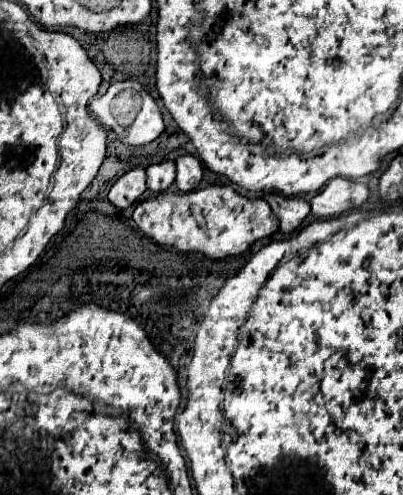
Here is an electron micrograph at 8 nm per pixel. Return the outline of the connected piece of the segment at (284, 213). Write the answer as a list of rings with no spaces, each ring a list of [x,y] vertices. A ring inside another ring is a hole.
[[[265,194],[263,200],[269,202],[271,210],[275,210],[281,220],[281,232],[289,234],[301,226],[301,222],[311,212],[311,204],[301,198],[285,198],[281,194]]]

